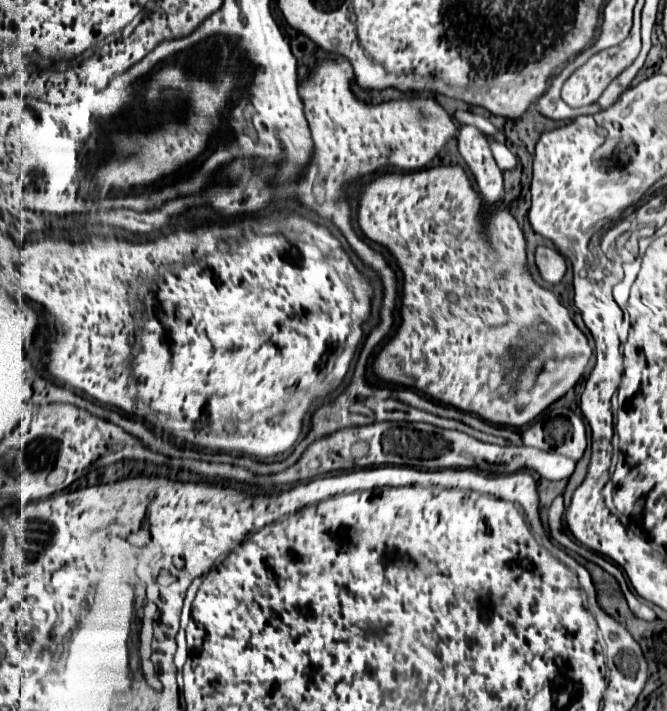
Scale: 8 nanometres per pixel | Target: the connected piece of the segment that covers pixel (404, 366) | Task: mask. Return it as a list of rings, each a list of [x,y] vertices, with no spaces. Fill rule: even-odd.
[[[434,166],[434,168],[426,168],[426,170],[416,170],[416,172],[388,172],[388,174],[374,178],[372,182],[364,184],[360,190],[358,226],[366,238],[370,238],[372,242],[382,244],[390,250],[390,254],[398,262],[398,268],[404,274],[404,284],[406,284],[406,290],[402,288],[401,294],[402,324],[400,324],[398,332],[382,346],[382,350],[378,352],[378,356],[374,358],[374,364],[372,364],[374,374],[380,380],[418,390],[430,398],[436,398],[442,404],[454,406],[462,412],[478,414],[486,422],[492,422],[498,426],[514,426],[514,428],[522,428],[528,422],[532,422],[552,402],[556,402],[570,388],[576,386],[576,382],[584,374],[584,368],[592,356],[588,338],[574,324],[570,310],[558,300],[558,296],[552,290],[540,286],[532,278],[530,270],[526,268],[526,238],[524,238],[524,232],[522,232],[518,220],[510,214],[510,210],[504,204],[494,204],[492,208],[488,208],[482,202],[480,194],[472,188],[472,182],[462,166]]]

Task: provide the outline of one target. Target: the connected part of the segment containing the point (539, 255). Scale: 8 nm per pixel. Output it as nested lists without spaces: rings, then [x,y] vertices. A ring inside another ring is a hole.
[[[548,246],[536,248],[536,266],[538,266],[542,278],[550,284],[560,282],[566,272],[566,262],[564,262],[562,254],[556,252],[554,248],[548,248]]]

